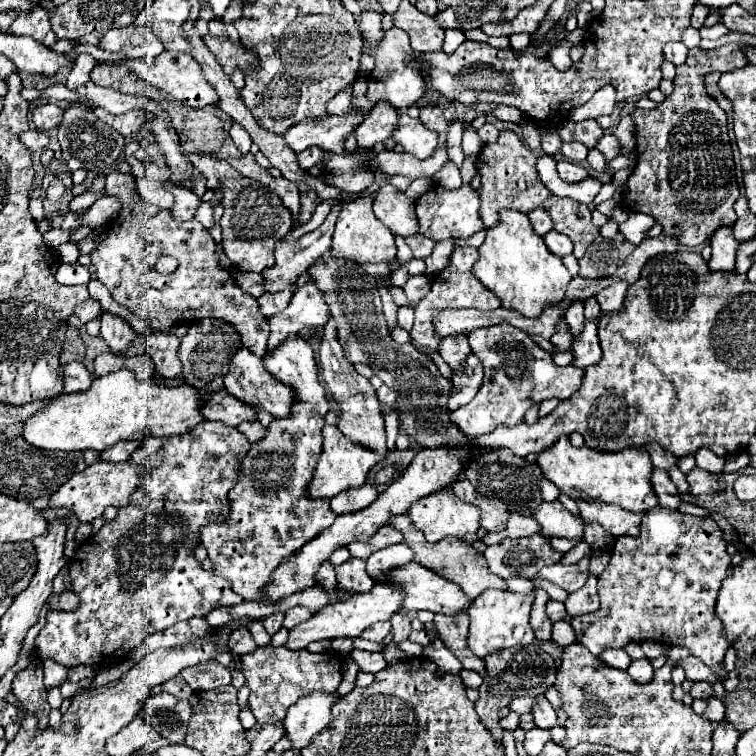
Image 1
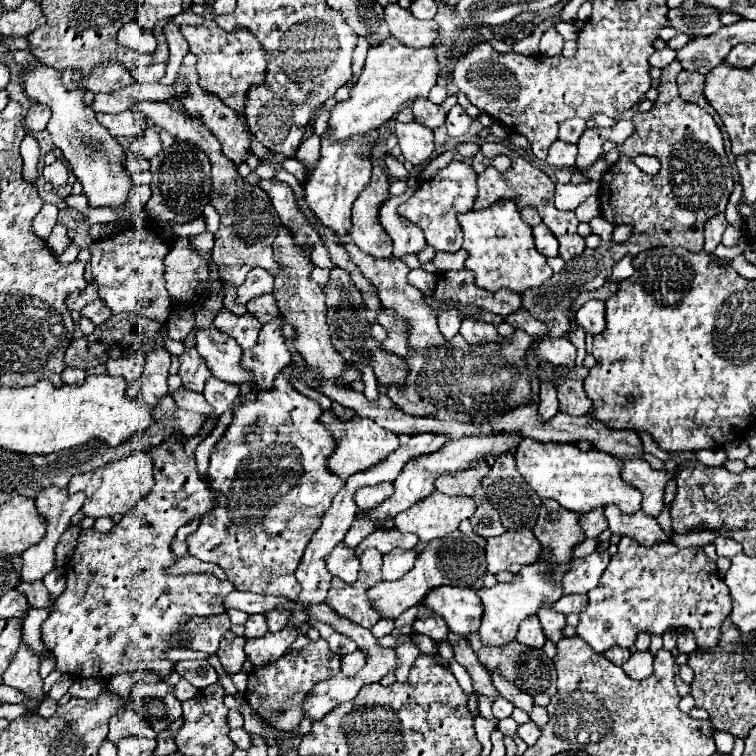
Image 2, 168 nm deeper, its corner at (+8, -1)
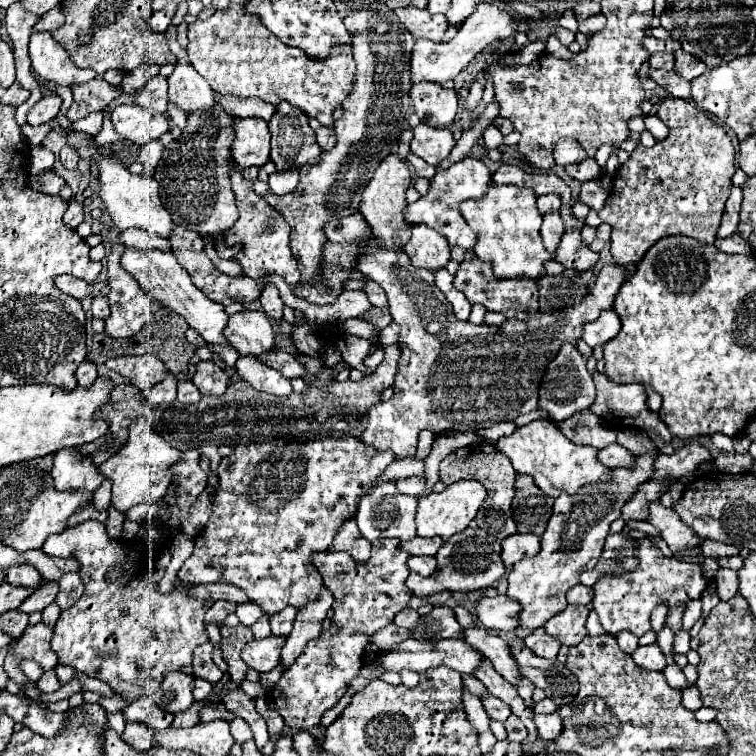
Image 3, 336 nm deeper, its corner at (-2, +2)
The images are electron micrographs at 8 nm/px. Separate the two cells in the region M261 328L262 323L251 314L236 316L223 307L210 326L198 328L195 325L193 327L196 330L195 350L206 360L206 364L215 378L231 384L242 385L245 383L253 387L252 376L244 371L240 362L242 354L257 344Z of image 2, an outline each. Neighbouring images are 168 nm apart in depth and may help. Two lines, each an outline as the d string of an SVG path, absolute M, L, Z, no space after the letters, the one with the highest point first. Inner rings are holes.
M224 307L216 315L213 323L233 340L236 340L244 352L251 350L257 344L262 328L262 323L251 314L236 316Z
M214 323L206 328L198 328L195 325L193 329L196 330L195 350L206 360L206 364L215 378L231 384L242 385L242 383L245 383L253 387L252 376L240 366L244 351L242 351L236 340L233 340L227 333L220 330Z

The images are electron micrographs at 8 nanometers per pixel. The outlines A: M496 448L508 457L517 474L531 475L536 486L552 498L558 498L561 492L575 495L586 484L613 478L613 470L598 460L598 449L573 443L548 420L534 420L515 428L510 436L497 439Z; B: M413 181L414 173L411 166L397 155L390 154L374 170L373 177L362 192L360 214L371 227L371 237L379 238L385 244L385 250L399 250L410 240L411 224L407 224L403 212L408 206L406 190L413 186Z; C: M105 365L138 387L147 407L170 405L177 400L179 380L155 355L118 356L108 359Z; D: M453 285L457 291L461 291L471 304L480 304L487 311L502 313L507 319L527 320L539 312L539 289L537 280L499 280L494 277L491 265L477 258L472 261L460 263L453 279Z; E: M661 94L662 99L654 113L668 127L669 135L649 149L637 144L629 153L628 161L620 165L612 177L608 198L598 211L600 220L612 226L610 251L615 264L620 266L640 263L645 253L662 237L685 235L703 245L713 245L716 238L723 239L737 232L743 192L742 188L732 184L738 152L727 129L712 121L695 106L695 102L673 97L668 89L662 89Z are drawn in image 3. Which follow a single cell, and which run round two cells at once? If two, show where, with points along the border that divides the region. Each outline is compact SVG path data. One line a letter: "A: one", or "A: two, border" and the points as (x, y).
A: one
B: one
C: two, border (167, 371), (161, 380), (141, 391)
D: one
E: two, border (734, 186), (724, 203), (719, 225), (715, 232), (717, 237)

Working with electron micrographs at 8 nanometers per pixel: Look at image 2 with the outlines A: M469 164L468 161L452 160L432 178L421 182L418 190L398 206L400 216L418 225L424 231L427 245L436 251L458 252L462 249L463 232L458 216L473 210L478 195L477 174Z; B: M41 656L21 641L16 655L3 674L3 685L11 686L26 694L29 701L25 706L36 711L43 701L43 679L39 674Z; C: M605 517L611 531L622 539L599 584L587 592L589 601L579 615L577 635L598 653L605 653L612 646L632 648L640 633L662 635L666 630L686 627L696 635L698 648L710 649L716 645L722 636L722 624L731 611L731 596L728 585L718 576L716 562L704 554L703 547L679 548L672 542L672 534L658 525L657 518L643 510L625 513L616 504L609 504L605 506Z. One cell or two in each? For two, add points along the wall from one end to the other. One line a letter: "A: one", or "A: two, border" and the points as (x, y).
A: one
B: one
C: two, border (621, 536), (627, 535), (632, 537), (645, 546), (654, 546), (659, 542), (671, 541)

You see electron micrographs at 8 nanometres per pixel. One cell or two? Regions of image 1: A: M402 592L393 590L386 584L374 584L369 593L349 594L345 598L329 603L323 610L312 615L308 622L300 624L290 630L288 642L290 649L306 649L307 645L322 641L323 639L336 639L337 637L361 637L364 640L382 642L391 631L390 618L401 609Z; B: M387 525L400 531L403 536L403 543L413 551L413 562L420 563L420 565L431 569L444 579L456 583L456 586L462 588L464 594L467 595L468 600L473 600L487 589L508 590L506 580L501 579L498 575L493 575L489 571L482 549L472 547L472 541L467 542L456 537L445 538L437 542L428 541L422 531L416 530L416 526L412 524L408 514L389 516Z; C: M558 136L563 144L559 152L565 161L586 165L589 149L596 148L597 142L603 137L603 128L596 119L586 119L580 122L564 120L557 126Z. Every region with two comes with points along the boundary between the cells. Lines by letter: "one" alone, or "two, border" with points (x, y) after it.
A: two, border (389, 620), (377, 620), (358, 635)
B: one
C: two, border (563, 142), (576, 140), (588, 149)

